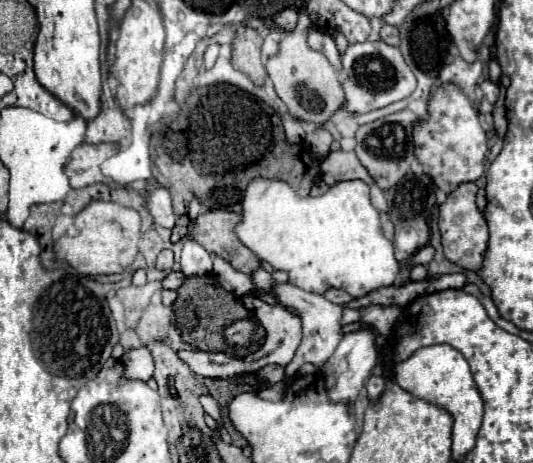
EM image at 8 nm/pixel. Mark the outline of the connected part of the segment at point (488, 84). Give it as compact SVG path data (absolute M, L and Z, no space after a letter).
M486 80L486 82L482 82L480 90L482 90L482 96L484 96L484 98L486 98L490 104L494 104L494 102L498 100L498 92L500 92L500 86L498 86L496 82L492 82L492 80Z

